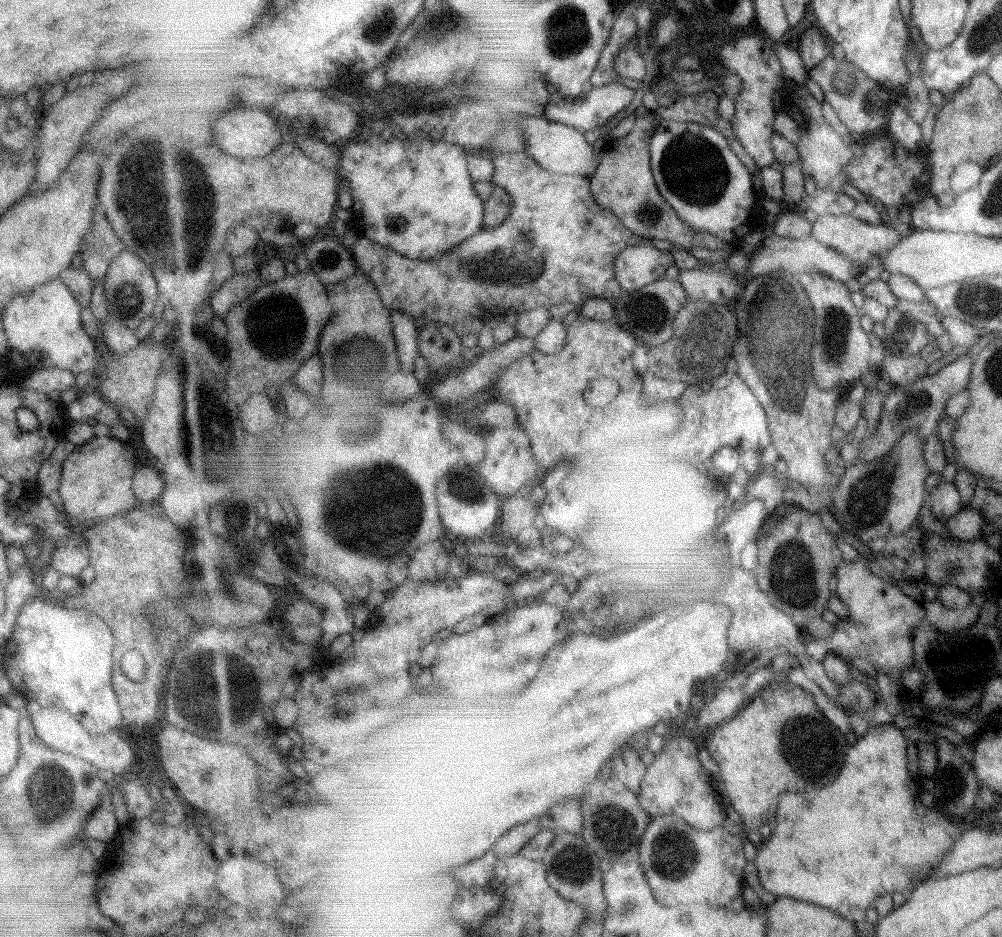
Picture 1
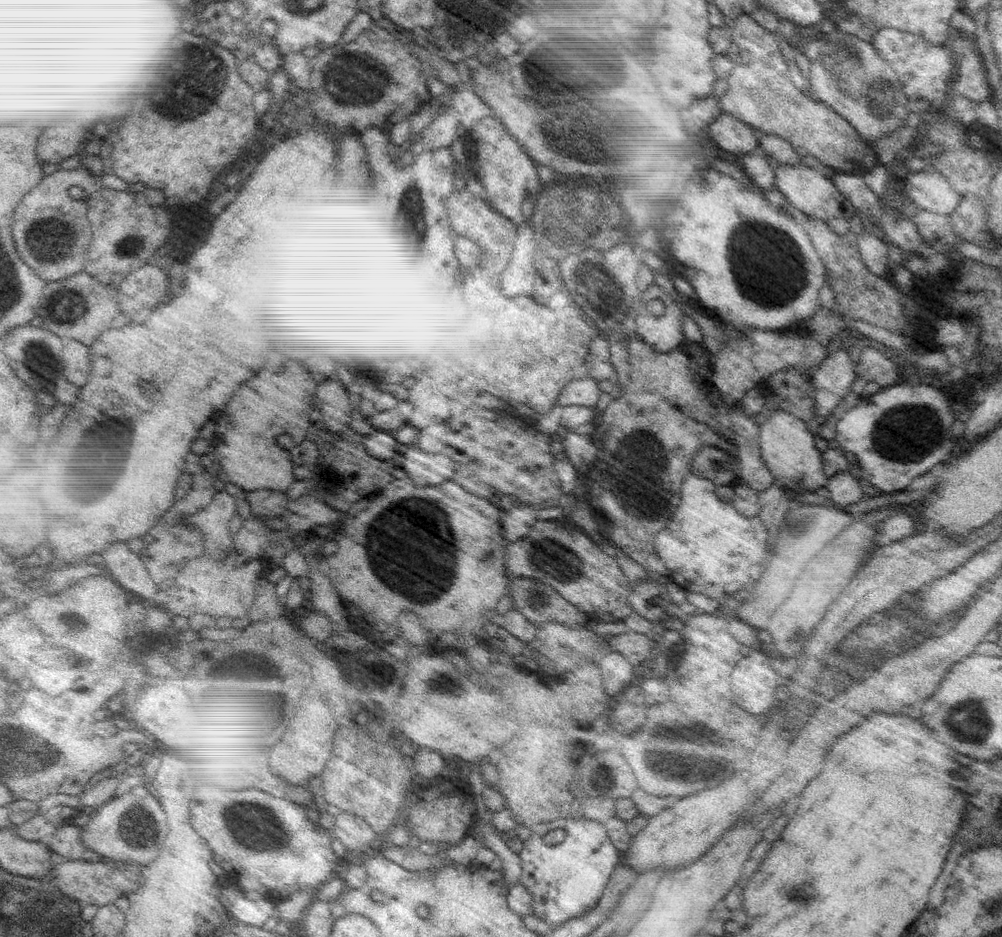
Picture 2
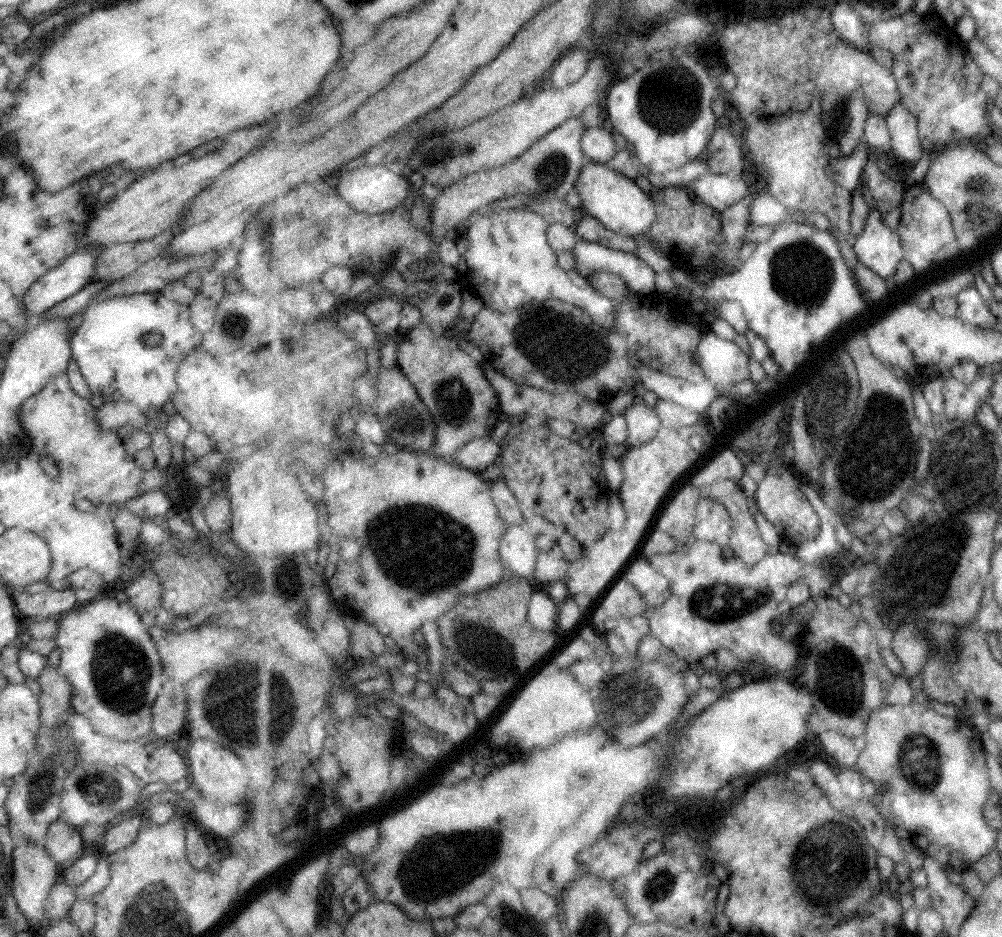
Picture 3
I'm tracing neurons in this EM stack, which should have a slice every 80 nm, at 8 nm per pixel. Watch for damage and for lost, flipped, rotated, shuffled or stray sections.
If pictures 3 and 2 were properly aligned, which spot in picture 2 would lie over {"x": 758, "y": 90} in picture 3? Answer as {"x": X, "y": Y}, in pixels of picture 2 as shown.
{"x": 942, "y": 353}

